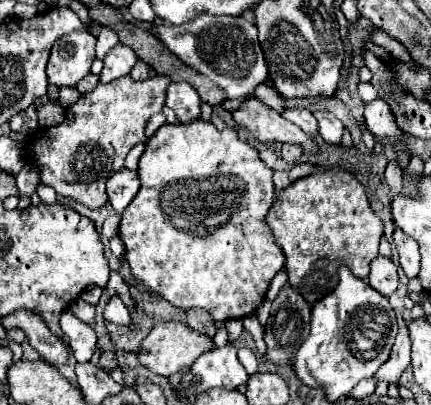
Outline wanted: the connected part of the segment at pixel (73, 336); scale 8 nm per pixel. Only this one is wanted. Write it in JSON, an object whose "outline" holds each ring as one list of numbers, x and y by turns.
{"outline":[[64,310,64,314,60,314,60,328,74,352,74,358,78,362,88,362,96,348,96,332,92,326,76,318,72,310]]}

